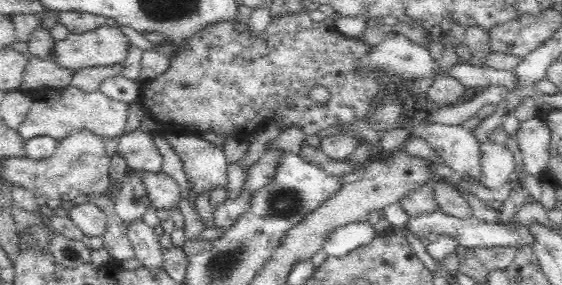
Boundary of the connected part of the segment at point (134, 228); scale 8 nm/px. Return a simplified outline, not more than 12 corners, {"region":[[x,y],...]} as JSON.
{"region":[[142,218],[127,235],[142,266],[163,266],[163,249]]}

